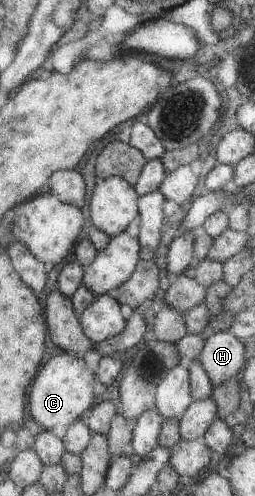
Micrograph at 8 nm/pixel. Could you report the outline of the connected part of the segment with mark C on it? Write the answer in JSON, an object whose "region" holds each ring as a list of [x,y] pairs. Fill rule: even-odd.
{"region":[[[63,351],[51,357],[36,371],[27,392],[33,421],[45,430],[53,429],[57,425],[68,426],[73,420],[77,420],[85,409],[89,409],[94,397],[92,387],[95,381],[94,373],[85,366],[82,357]]]}

